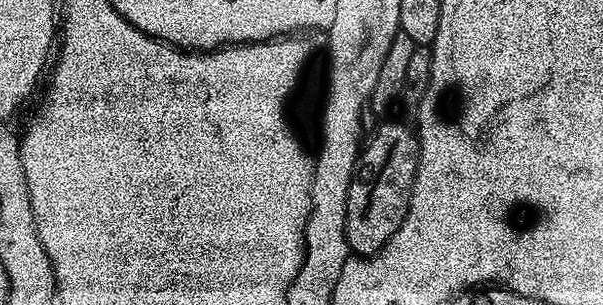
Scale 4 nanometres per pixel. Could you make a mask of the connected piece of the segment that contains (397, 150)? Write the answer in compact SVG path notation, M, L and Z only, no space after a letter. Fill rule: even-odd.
M383 121L373 134L365 139L364 145L361 147L358 155L358 166L354 169L352 176L352 184L348 188L348 208L346 209L346 243L350 245L351 251L358 256L373 256L380 252L380 248L384 248L384 244L388 244L388 240L392 236L396 236L396 228L400 228L400 224L404 224L404 216L408 212L408 204L410 198L414 195L414 181L416 180L416 172L418 171L418 140L413 129L410 130L406 126L401 126L398 122Z

